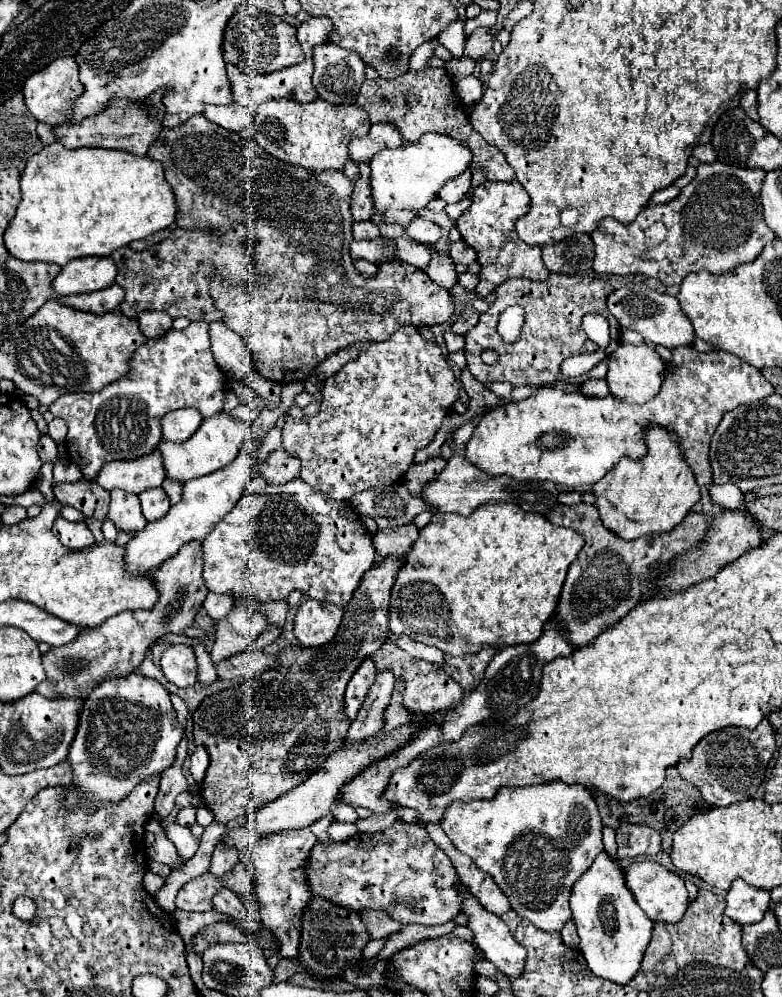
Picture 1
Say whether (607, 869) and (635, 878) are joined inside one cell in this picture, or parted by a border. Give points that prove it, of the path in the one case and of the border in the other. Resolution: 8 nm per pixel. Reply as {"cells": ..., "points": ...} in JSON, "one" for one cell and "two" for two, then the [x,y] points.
{"cells":"two","points":[[624,870],[625,883],[629,891],[635,897],[639,907],[645,912],[645,915],[654,924]]}

